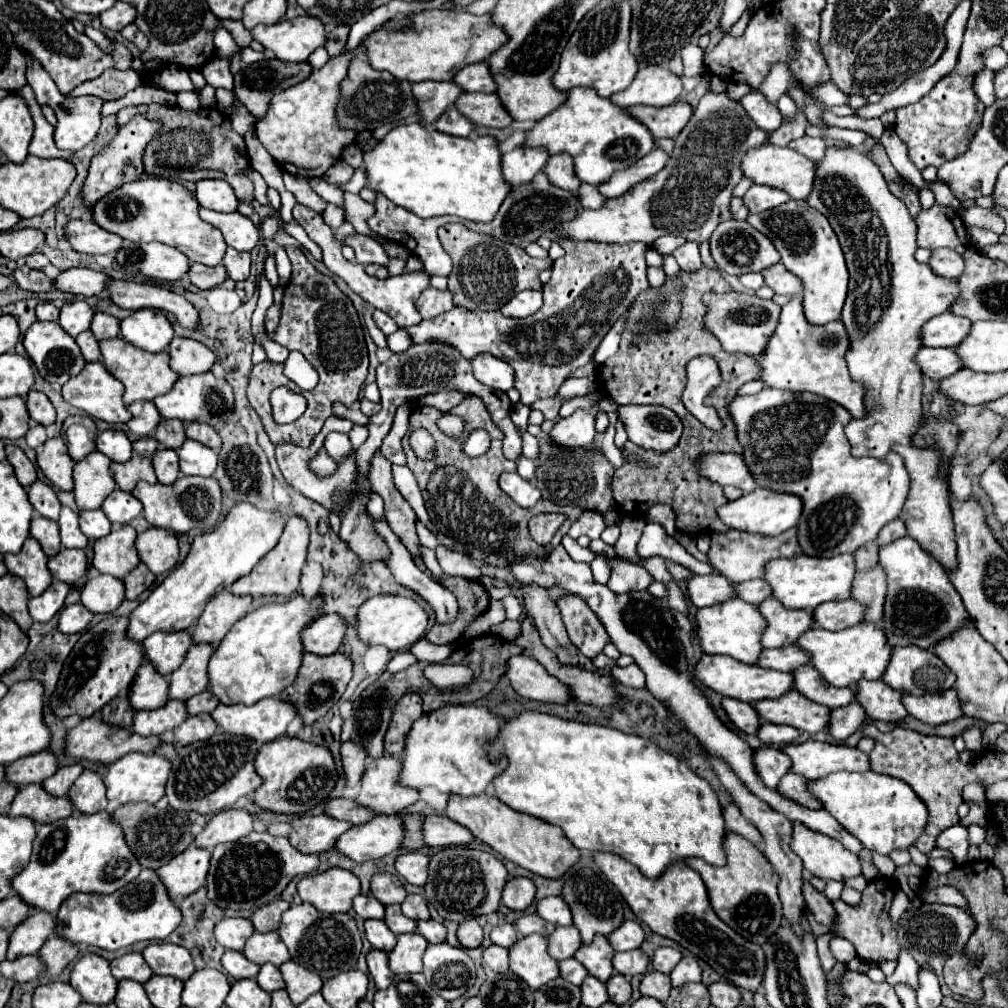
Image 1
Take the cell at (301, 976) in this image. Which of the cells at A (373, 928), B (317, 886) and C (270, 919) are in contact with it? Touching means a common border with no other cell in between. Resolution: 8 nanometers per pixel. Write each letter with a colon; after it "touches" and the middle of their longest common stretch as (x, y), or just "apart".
A: apart
B: apart
C: apart

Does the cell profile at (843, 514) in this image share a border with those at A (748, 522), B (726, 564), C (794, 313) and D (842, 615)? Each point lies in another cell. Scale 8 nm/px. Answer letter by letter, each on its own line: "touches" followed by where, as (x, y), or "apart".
A: touches (787, 493)
B: touches (797, 541)
C: touches (812, 393)
D: apart

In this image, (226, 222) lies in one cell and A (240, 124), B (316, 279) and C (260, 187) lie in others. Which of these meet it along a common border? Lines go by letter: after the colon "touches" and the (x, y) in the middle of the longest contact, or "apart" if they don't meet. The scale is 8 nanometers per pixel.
A: apart
B: apart
C: apart

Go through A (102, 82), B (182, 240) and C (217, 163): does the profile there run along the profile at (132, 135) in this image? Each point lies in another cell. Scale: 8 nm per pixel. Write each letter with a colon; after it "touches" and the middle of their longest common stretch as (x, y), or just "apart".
A: apart
B: touches (111, 191)
C: touches (147, 144)

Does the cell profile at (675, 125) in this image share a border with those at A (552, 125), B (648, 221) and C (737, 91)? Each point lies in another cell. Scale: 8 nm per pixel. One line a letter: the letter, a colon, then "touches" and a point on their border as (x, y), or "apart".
A: touches (640, 123)
B: touches (686, 123)
C: apart

